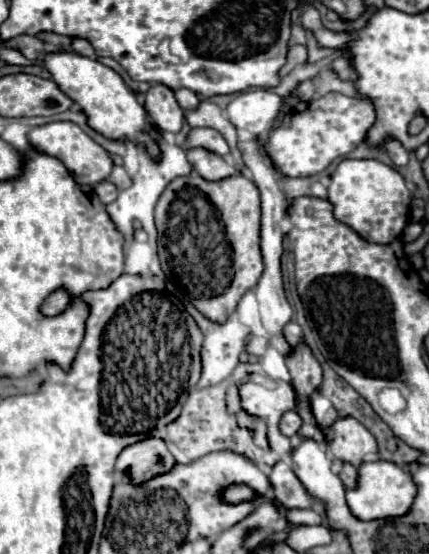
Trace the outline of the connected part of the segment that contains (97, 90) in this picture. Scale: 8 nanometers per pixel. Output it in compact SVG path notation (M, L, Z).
M73 51L47 53L45 69L51 73L53 81L63 89L63 93L69 95L81 107L81 111L87 115L87 125L91 129L95 129L97 133L113 141L131 141L137 145L145 145L153 161L161 157L161 153L157 153L157 141L153 141L153 137L145 133L145 129L149 129L151 125L149 113L145 111L145 107L137 101L135 93L123 83L123 79L113 69L89 57L77 55Z

